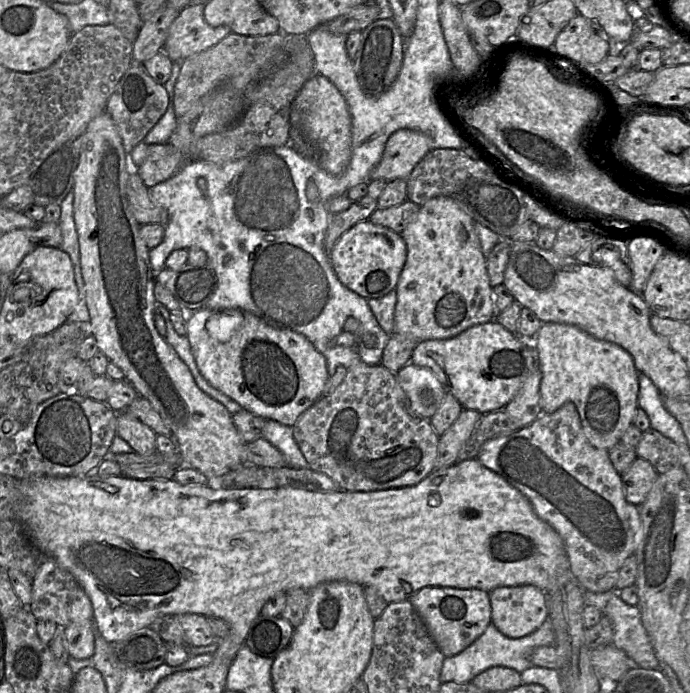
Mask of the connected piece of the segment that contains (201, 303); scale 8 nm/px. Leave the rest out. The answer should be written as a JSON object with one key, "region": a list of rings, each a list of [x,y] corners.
{"region":[[[207,263],[203,267],[185,264],[179,270],[164,268],[156,273],[156,282],[168,289],[179,304],[196,311],[206,306],[218,287],[218,276]]]}

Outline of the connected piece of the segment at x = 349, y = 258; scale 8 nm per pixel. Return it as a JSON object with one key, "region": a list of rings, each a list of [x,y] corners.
{"region":[[[369,220],[347,230],[329,253],[339,281],[349,290],[368,299],[380,298],[396,288],[407,257],[407,247],[400,234]]]}

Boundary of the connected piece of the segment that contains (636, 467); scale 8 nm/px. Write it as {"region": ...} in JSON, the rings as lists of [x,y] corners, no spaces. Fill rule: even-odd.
{"region":[[[637,456],[629,468],[621,474],[626,500],[635,506],[642,505],[658,475],[649,461]]]}

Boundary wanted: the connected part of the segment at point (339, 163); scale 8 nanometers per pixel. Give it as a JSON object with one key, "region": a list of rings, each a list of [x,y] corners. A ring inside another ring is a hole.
{"region":[[[316,73],[305,82],[290,105],[289,122],[289,144],[299,155],[315,162],[331,175],[338,176],[344,173],[350,162],[352,152],[351,115],[345,98],[329,79]]]}

